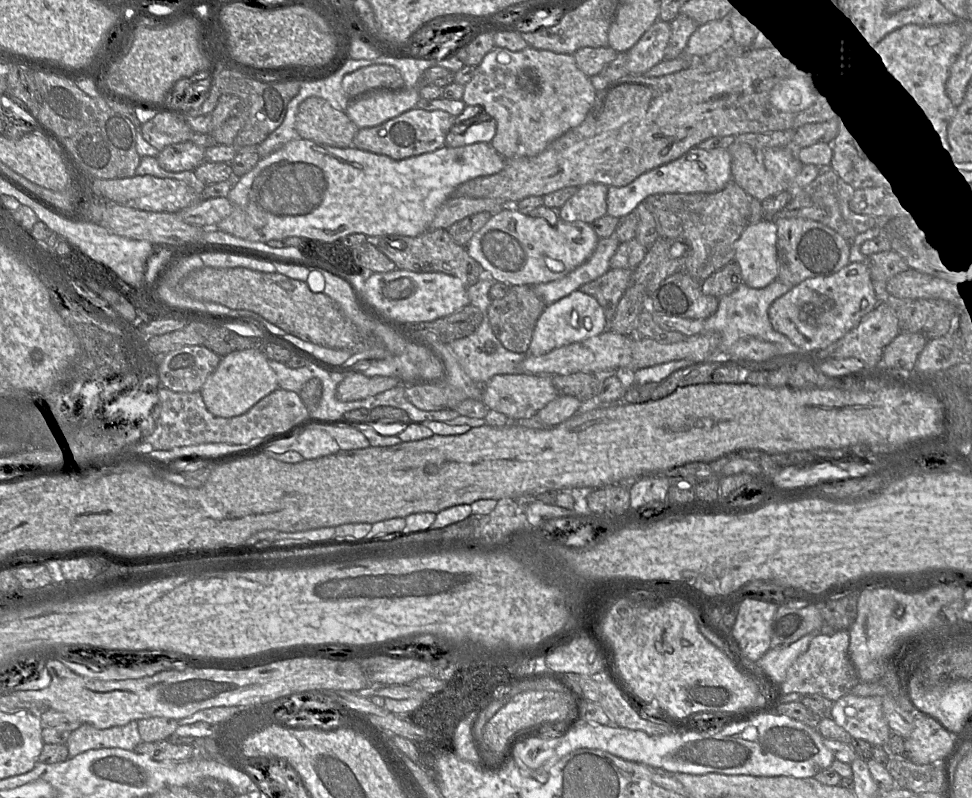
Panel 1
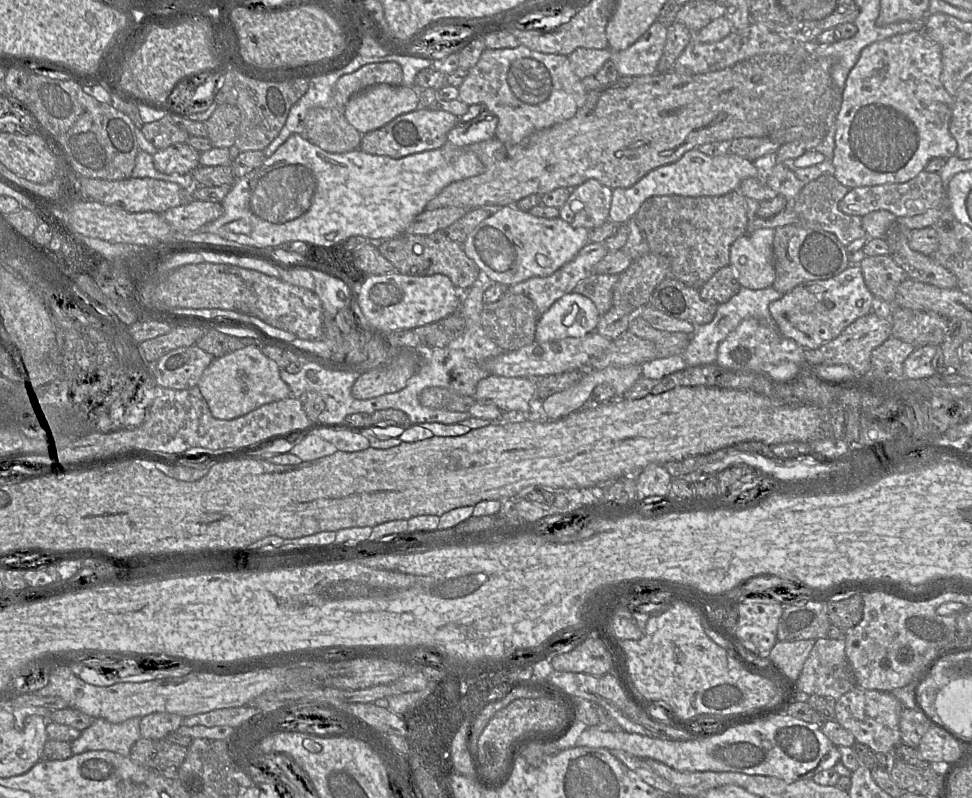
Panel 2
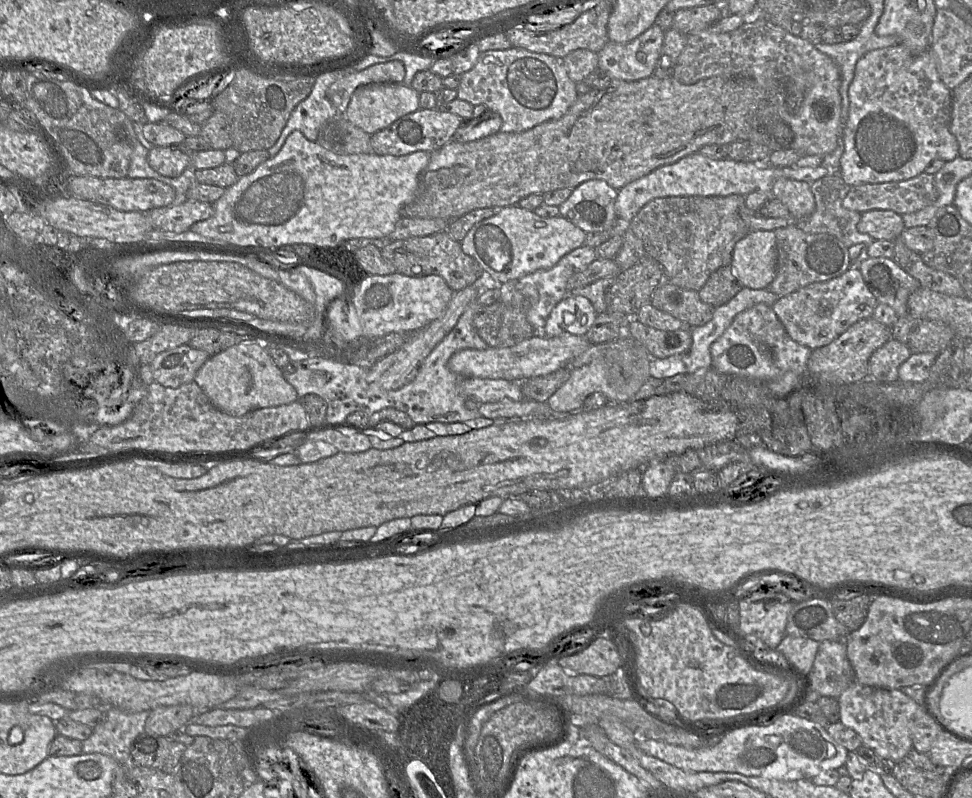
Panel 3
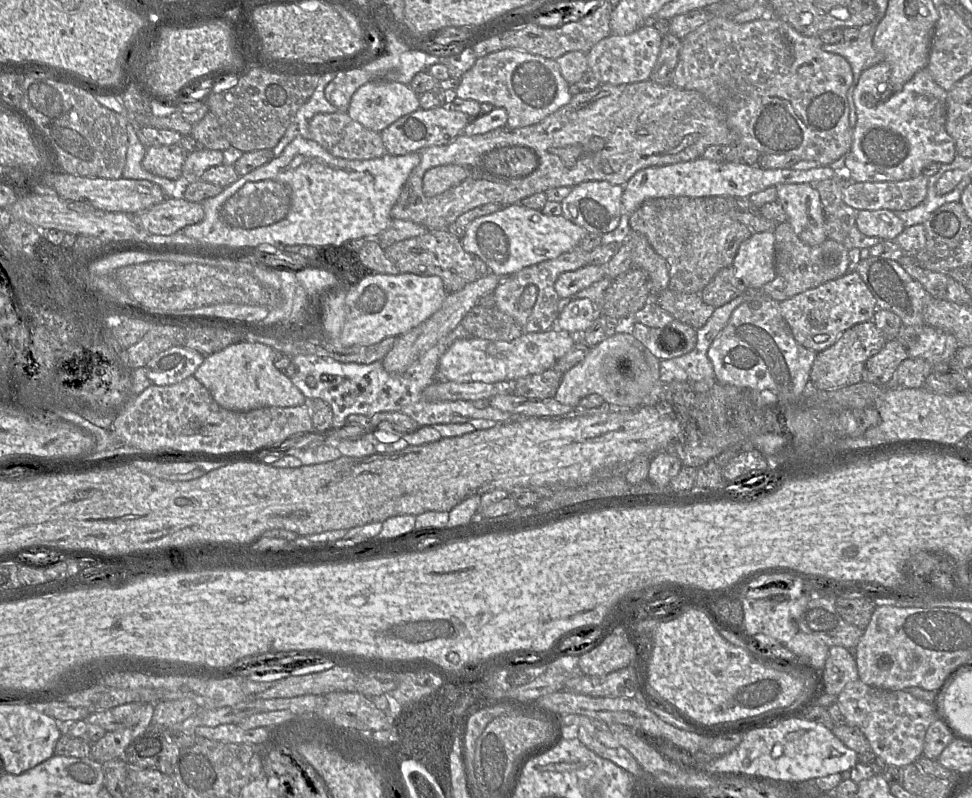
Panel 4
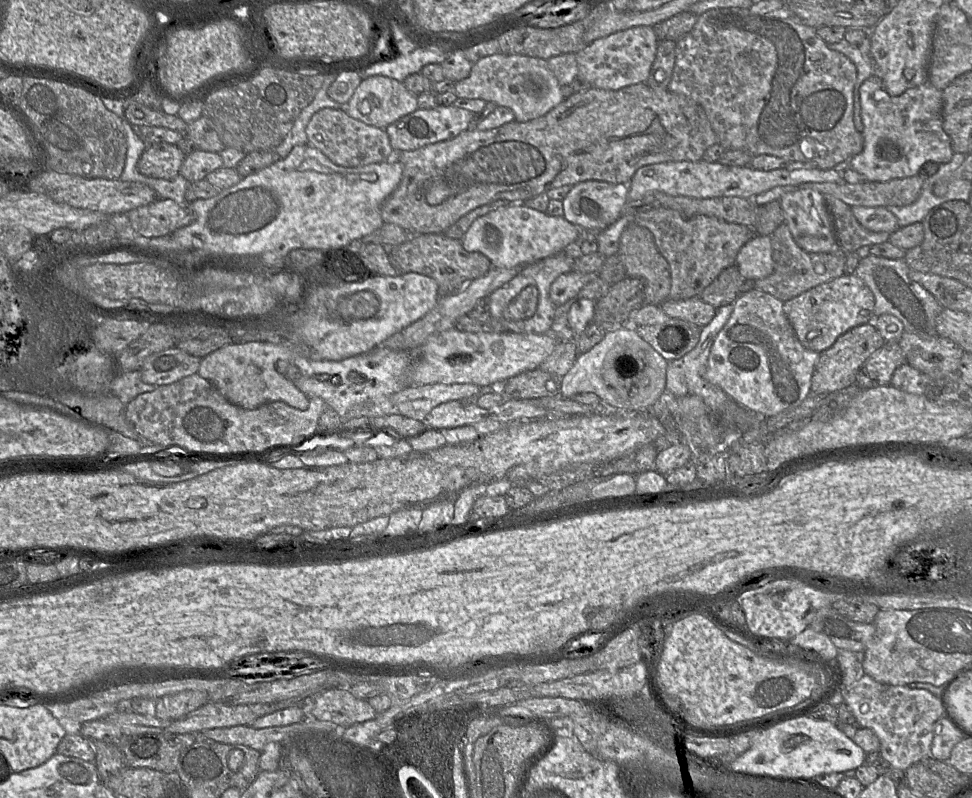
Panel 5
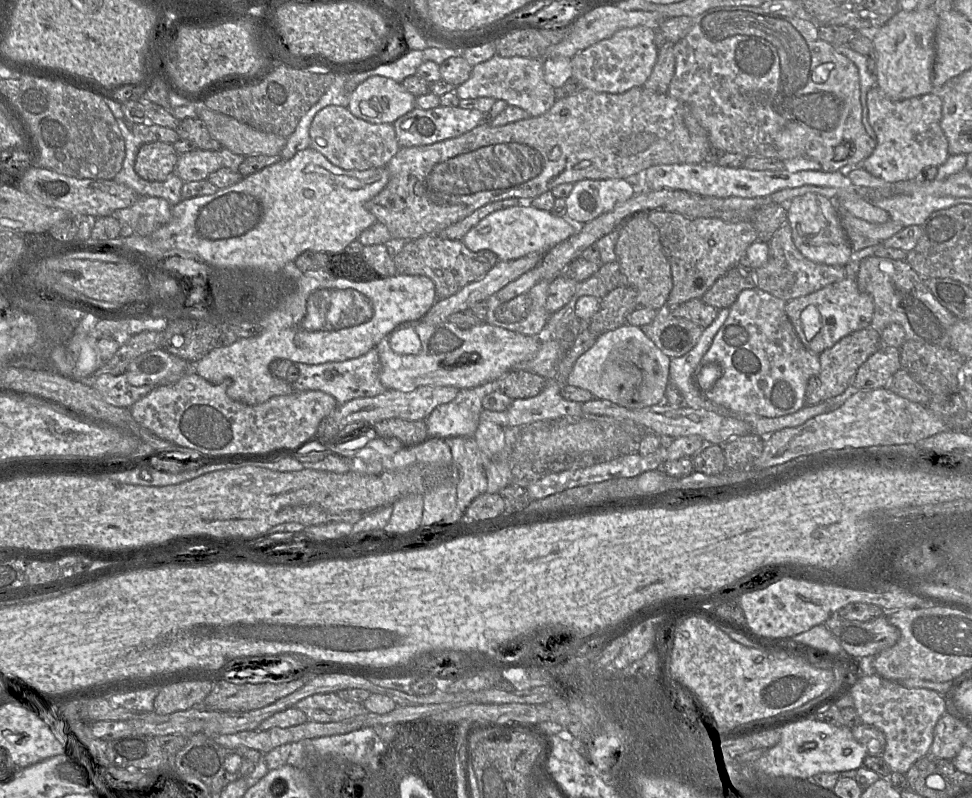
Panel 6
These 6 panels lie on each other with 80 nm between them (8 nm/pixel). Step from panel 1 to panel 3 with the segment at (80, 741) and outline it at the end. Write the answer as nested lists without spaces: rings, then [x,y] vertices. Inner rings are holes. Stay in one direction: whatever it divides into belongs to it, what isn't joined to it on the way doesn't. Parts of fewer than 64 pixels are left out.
[[[105,707],[105,720],[93,728],[90,737],[82,741],[82,754],[100,753],[115,759],[123,768],[134,766],[131,745],[144,733],[150,711],[124,712]]]

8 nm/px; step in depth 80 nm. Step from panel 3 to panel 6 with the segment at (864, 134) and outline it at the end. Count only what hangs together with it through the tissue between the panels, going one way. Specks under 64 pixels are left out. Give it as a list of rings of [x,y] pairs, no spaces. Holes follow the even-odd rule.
[[[875,85],[867,94],[868,121],[876,134],[873,153],[862,163],[871,175],[886,182],[920,180],[923,168],[939,167],[950,156],[941,128],[942,100],[937,91],[902,101],[887,98]]]

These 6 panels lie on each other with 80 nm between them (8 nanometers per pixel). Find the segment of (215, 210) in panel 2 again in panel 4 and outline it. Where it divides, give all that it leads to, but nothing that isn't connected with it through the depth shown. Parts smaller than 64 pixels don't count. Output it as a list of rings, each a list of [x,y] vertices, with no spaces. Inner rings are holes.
[[[166,198],[138,215],[138,226],[142,234],[174,234],[188,225],[200,223],[205,218],[201,203],[185,198]]]

